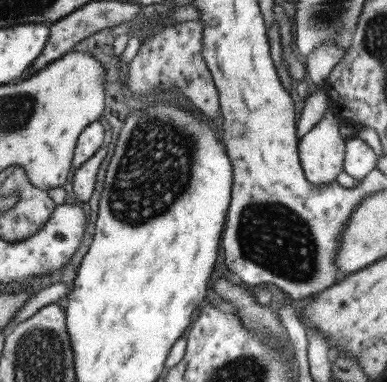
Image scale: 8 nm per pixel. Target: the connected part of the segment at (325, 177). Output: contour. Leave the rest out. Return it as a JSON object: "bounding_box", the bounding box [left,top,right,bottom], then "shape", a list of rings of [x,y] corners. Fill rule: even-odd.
{"bounding_box":[297,109,345,184],"shape":[[[330,109],[326,110],[322,117],[297,140],[297,156],[301,171],[305,178],[313,184],[329,184],[336,179],[336,175],[342,172],[345,152],[345,142],[339,134],[338,119],[334,118]]]}

